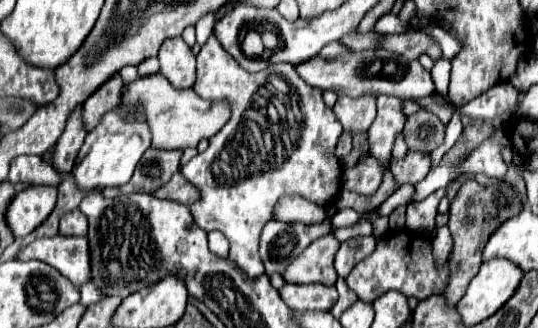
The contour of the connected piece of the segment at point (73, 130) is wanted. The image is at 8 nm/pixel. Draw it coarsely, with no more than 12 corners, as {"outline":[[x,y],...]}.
{"outline":[[81,106],[69,116],[55,152],[53,168],[71,172],[83,144]]}

